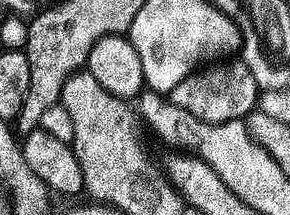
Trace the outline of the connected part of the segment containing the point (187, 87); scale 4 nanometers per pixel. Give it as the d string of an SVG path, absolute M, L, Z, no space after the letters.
M221 61L194 71L187 81L175 85L171 102L204 123L235 123L258 110L258 98L259 88L247 65L242 61Z

